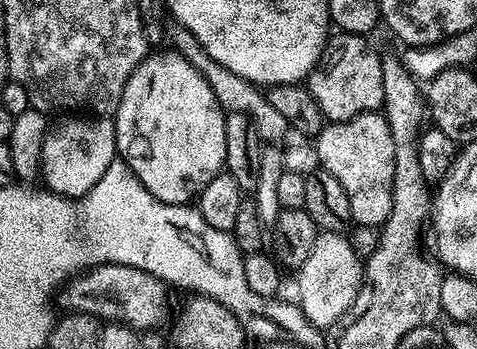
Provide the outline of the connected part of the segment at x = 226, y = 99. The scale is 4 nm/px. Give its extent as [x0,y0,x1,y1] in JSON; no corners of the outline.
[169,23,289,145]

